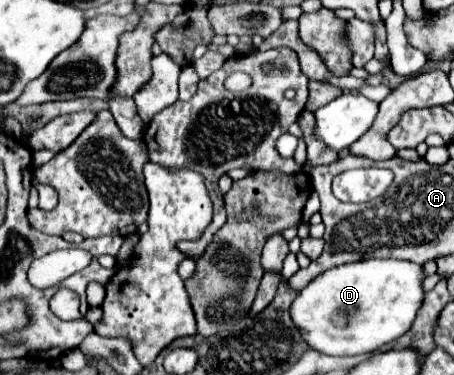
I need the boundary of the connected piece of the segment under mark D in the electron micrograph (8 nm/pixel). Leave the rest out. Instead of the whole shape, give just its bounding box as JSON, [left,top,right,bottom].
[290,258,424,356]

